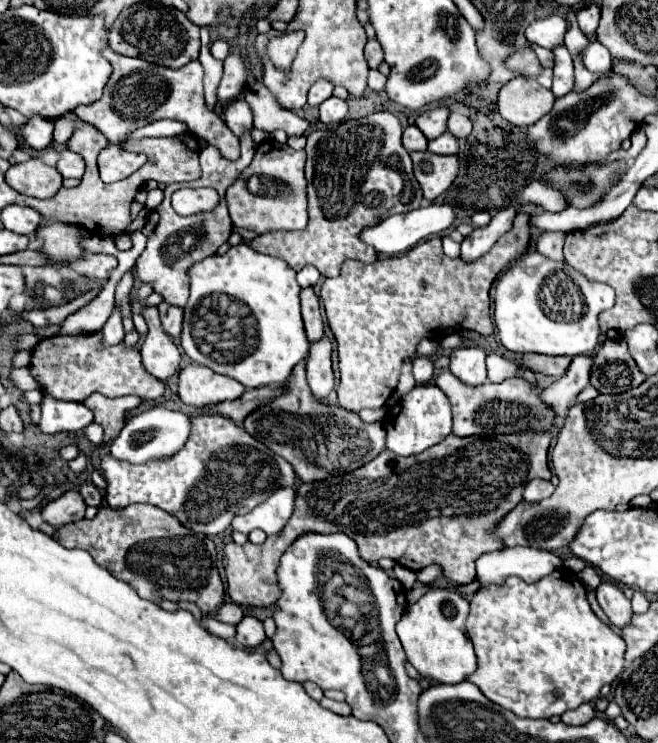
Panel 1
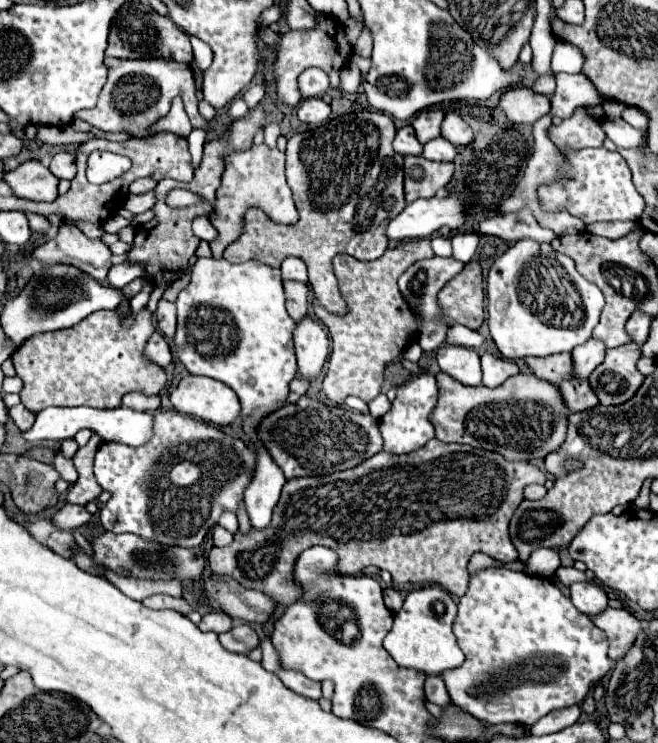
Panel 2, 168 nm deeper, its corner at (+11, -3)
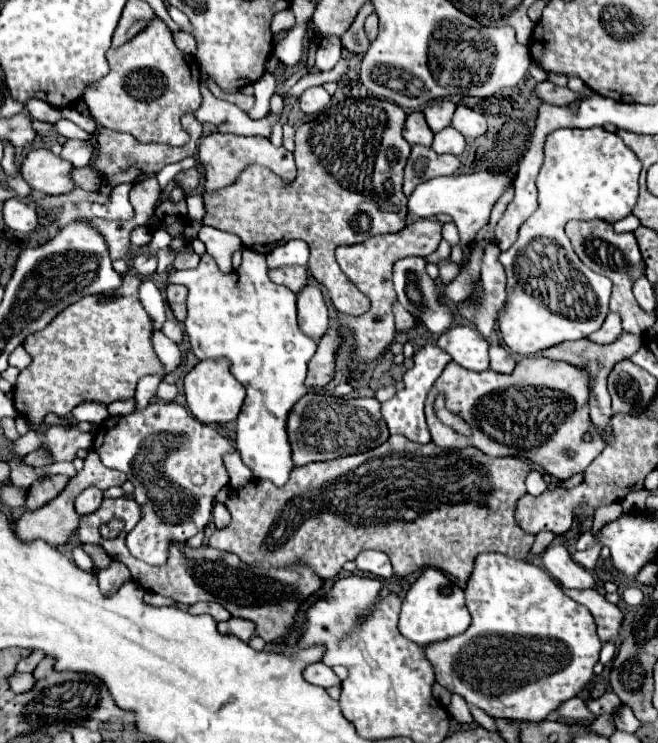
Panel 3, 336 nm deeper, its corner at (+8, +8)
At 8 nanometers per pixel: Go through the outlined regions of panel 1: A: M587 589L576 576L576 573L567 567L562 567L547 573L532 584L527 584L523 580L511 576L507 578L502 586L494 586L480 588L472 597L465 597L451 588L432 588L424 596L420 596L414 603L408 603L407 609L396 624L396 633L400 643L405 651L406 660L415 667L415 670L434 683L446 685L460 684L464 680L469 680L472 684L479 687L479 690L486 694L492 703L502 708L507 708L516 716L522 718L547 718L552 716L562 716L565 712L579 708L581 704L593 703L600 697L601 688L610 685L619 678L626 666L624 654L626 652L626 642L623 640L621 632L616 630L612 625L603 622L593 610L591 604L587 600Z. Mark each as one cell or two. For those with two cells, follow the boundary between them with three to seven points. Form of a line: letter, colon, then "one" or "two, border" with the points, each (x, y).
A: two, border (469, 598), (469, 611), (465, 621), (465, 628), (473, 646), (476, 667), (467, 679)

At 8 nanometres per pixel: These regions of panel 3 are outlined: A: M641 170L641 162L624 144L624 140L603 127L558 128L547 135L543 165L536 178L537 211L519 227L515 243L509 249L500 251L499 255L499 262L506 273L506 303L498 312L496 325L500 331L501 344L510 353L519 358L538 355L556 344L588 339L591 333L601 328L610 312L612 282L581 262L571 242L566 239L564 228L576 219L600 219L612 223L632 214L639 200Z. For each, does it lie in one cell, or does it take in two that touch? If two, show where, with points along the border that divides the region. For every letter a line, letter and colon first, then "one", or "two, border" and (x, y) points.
A: one

